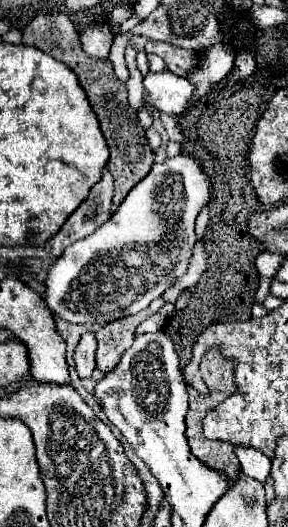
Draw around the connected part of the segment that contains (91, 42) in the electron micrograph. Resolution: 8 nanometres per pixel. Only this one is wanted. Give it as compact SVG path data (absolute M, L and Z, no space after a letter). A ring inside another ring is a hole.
M91 25L91 29L81 33L81 45L89 57L107 59L113 45L113 33L109 25Z

